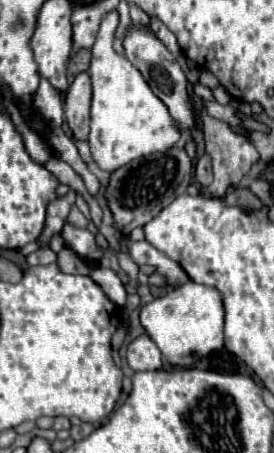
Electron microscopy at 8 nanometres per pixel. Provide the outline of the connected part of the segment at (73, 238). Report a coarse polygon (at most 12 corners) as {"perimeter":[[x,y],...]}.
{"perimeter":[[66,224],[68,248],[82,258],[100,260],[92,232]]}

